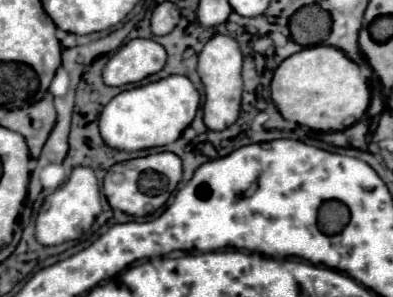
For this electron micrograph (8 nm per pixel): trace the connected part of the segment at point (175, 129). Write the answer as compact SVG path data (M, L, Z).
M169 75L155 83L127 89L115 95L99 115L99 131L103 141L121 151L139 151L161 147L177 141L185 127L191 125L199 109L199 93L183 75Z

